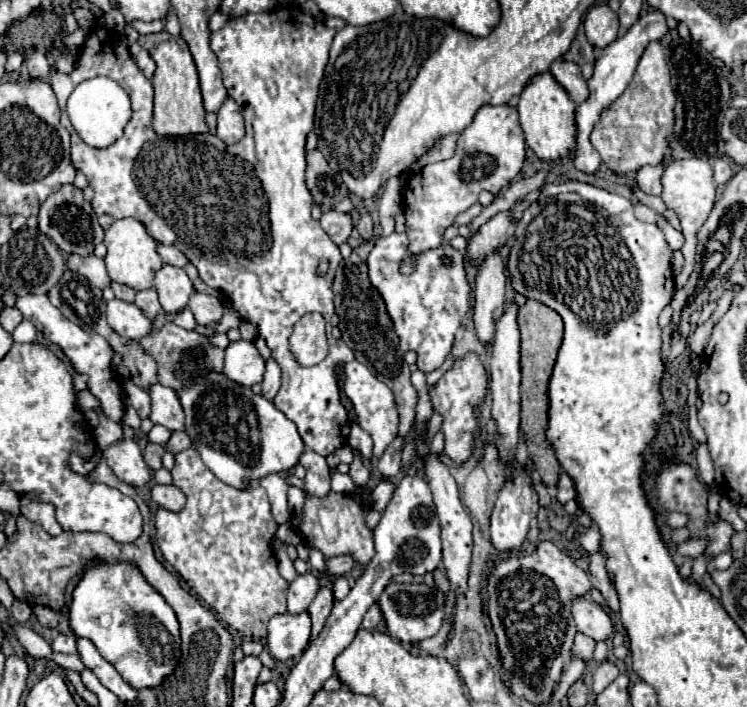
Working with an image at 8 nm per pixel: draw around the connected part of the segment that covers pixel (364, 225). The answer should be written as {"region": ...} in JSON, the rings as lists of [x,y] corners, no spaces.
{"region":[[[363,214],[363,216],[359,218],[357,230],[359,230],[359,234],[361,234],[363,240],[369,240],[369,238],[371,238],[371,234],[373,234],[373,220],[371,220],[369,214]]]}

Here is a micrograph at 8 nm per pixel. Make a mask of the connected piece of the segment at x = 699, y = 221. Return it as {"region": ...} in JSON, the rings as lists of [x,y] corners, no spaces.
{"region":[[[689,158],[689,160],[673,160],[671,164],[667,164],[665,172],[663,172],[663,194],[661,194],[661,198],[667,204],[667,208],[671,208],[677,214],[677,218],[681,222],[681,232],[685,236],[685,244],[681,248],[681,252],[685,256],[685,266],[683,266],[681,274],[675,278],[677,288],[681,288],[685,284],[685,280],[689,278],[689,274],[693,272],[697,232],[703,226],[703,222],[707,220],[707,216],[711,214],[713,202],[715,202],[715,180],[713,180],[713,170],[711,170],[709,162],[705,158]]]}

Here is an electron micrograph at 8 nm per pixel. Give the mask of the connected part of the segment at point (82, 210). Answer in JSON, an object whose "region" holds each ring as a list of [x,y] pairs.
{"region":[[[67,184],[61,190],[57,190],[55,194],[51,194],[41,204],[37,218],[39,218],[39,230],[47,238],[51,238],[61,248],[61,252],[65,252],[67,256],[77,254],[77,256],[87,258],[93,254],[95,246],[103,242],[103,228],[97,222],[97,214],[93,210],[91,202],[87,202],[83,192],[79,188],[75,188],[73,184]]]}

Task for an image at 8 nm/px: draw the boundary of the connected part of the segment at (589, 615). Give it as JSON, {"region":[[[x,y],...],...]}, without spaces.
{"region":[[[579,598],[573,606],[573,616],[579,632],[593,638],[595,642],[603,642],[613,634],[613,624],[609,614],[595,602],[587,598]]]}

